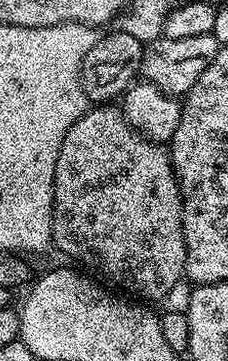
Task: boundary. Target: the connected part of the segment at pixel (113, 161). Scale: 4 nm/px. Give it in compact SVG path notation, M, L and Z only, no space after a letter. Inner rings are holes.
M103 103L98 107L88 108L86 113L81 115L81 119L77 119L77 123L73 123L73 127L69 127L69 131L65 135L65 139L61 143L61 151L57 155L57 167L55 168L55 190L53 191L53 199L51 200L51 239L54 248L59 248L61 252L67 257L72 257L75 261L80 261L83 265L88 265L91 269L100 269L105 276L111 281L116 281L123 289L128 289L131 293L136 293L136 298L147 299L143 297L163 297L175 284L178 283L179 277L184 276L185 270L183 264L185 263L185 255L187 254L187 248L183 242L183 224L181 223L181 211L183 210L183 197L179 193L179 181L175 177L175 168L171 166L171 155L170 152L160 142L152 141L149 137L144 137L138 129L135 129L127 120L123 118L122 112L118 108L112 107L110 104Z

